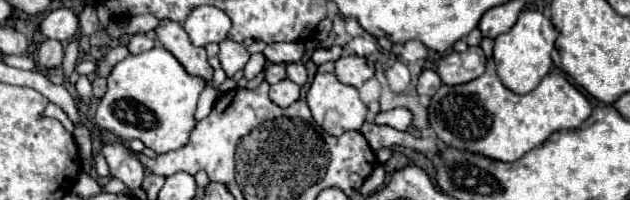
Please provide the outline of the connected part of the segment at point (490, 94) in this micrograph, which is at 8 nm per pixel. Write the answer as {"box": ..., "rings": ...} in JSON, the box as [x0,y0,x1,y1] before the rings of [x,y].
{"box":[429,58,591,162],"rings":[[[487,58],[487,70],[479,78],[461,84],[443,84],[431,98],[429,126],[443,146],[469,150],[499,162],[515,162],[525,152],[541,146],[557,130],[579,128],[591,116],[587,98],[561,74],[547,74],[529,94],[513,94],[495,74],[493,58]]]}

